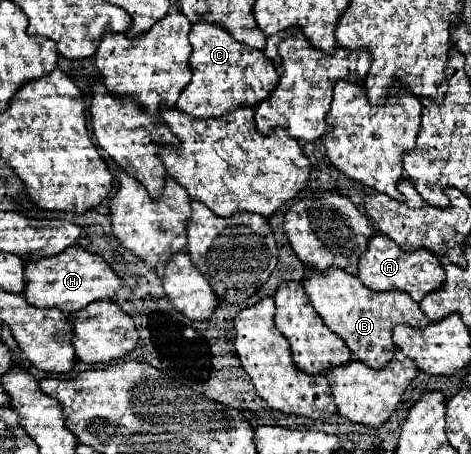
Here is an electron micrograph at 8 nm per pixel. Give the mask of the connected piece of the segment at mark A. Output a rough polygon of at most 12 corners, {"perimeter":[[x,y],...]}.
{"perimeter":[[384,234],[358,260],[364,286],[420,302],[446,274],[426,248],[406,252]]}

